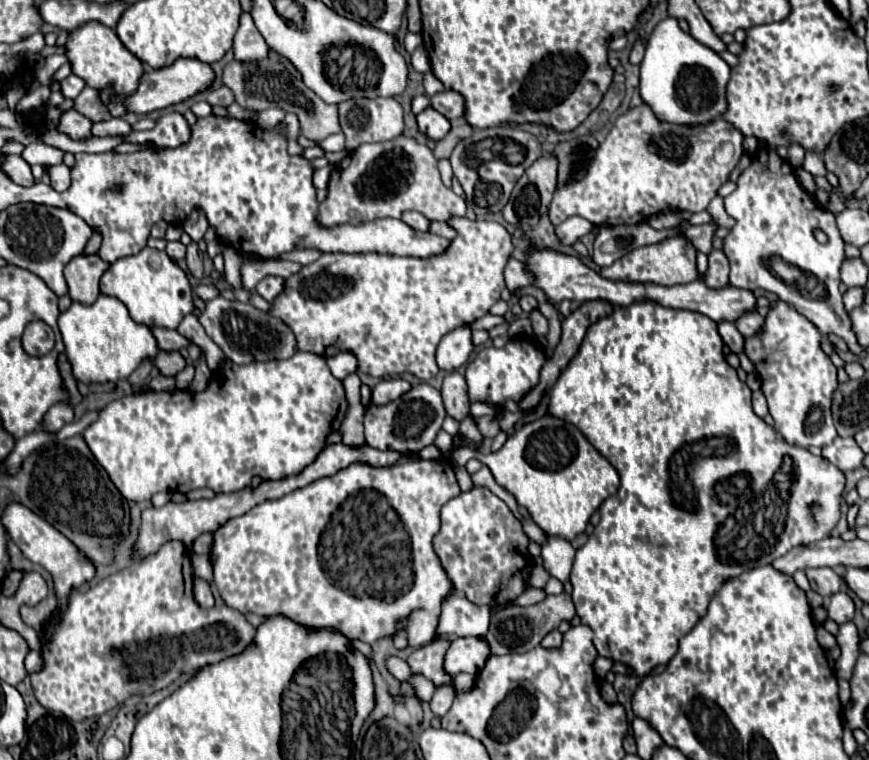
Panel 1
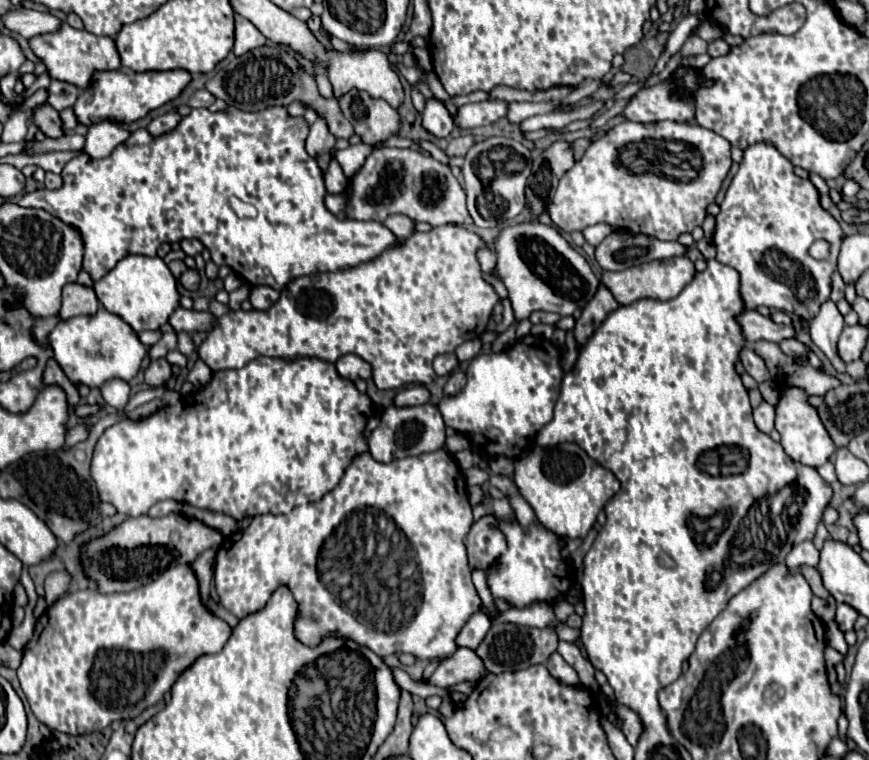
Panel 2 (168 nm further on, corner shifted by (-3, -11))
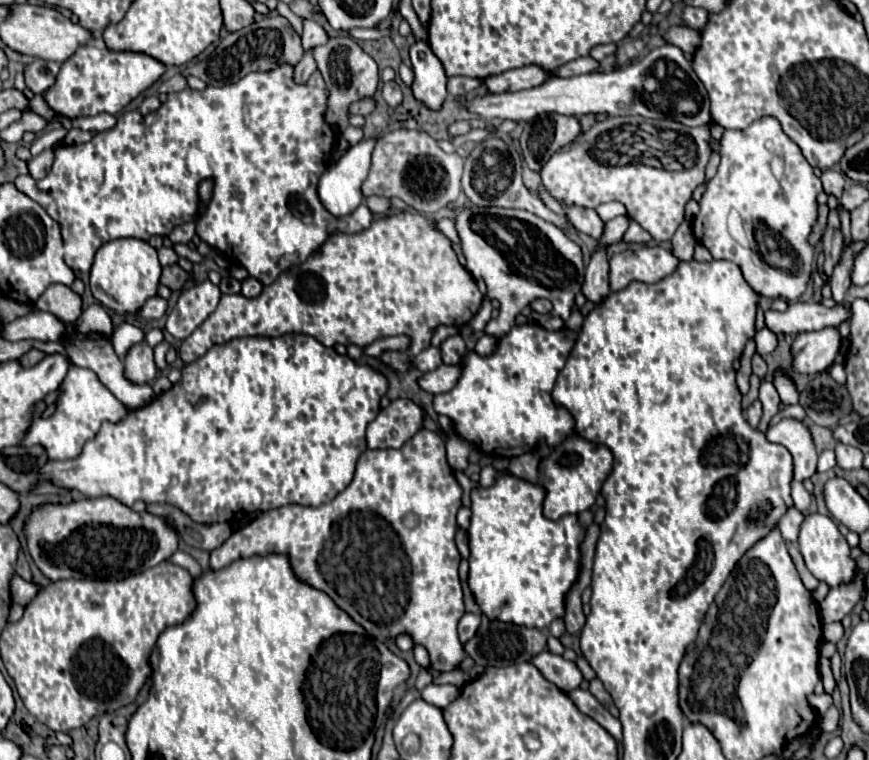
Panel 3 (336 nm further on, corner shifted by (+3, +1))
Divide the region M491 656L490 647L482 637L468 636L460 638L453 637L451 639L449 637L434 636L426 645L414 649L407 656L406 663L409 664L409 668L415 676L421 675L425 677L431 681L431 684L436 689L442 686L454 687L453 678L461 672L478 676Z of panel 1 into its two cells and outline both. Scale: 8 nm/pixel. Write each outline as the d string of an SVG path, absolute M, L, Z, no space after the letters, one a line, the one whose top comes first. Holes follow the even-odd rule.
M434 636L426 645L414 649L407 656L406 663L415 676L425 677L431 681L435 689L442 686L454 687L454 676L446 673L444 667L446 653L451 643L452 639L449 637Z
M477 636L453 637L445 657L445 671L451 676L456 676L461 672L478 676L491 656L490 647L484 638Z

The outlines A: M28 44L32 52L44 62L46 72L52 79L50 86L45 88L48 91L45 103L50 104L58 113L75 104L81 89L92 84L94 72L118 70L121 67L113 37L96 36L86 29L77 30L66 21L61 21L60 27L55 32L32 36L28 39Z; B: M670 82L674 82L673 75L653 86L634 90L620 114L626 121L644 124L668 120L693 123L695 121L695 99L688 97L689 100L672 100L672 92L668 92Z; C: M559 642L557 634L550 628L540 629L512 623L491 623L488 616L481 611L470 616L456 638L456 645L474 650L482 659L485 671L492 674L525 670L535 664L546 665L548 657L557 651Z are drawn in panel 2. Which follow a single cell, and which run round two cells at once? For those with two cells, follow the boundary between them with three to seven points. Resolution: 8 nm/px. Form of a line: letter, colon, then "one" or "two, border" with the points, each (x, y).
A: two, border (52, 79), (55, 78), (73, 83), (80, 89)
B: one
C: two, border (491, 623), (483, 637), (475, 650)

